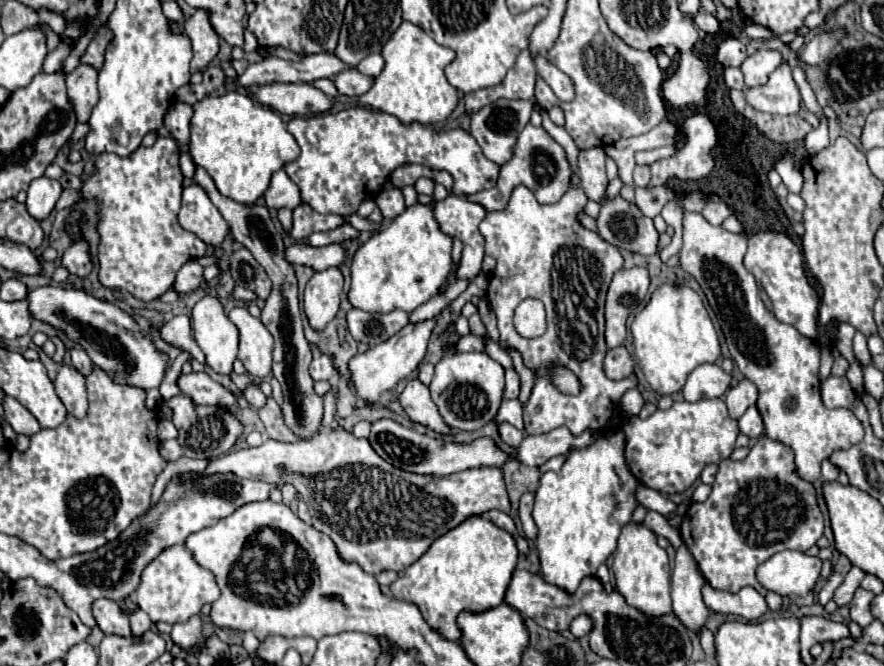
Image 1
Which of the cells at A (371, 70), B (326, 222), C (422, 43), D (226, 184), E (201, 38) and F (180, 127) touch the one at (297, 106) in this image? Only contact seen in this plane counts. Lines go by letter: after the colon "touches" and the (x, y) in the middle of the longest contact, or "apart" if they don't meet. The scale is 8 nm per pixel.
A: apart
B: apart
C: touches (323, 92)
D: touches (265, 105)
E: apart
F: apart

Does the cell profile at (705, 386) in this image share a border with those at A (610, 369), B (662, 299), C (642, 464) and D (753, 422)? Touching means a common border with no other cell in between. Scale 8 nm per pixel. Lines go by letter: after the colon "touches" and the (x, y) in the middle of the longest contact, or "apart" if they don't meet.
A: apart
B: touches (695, 368)
C: touches (702, 399)
D: apart

